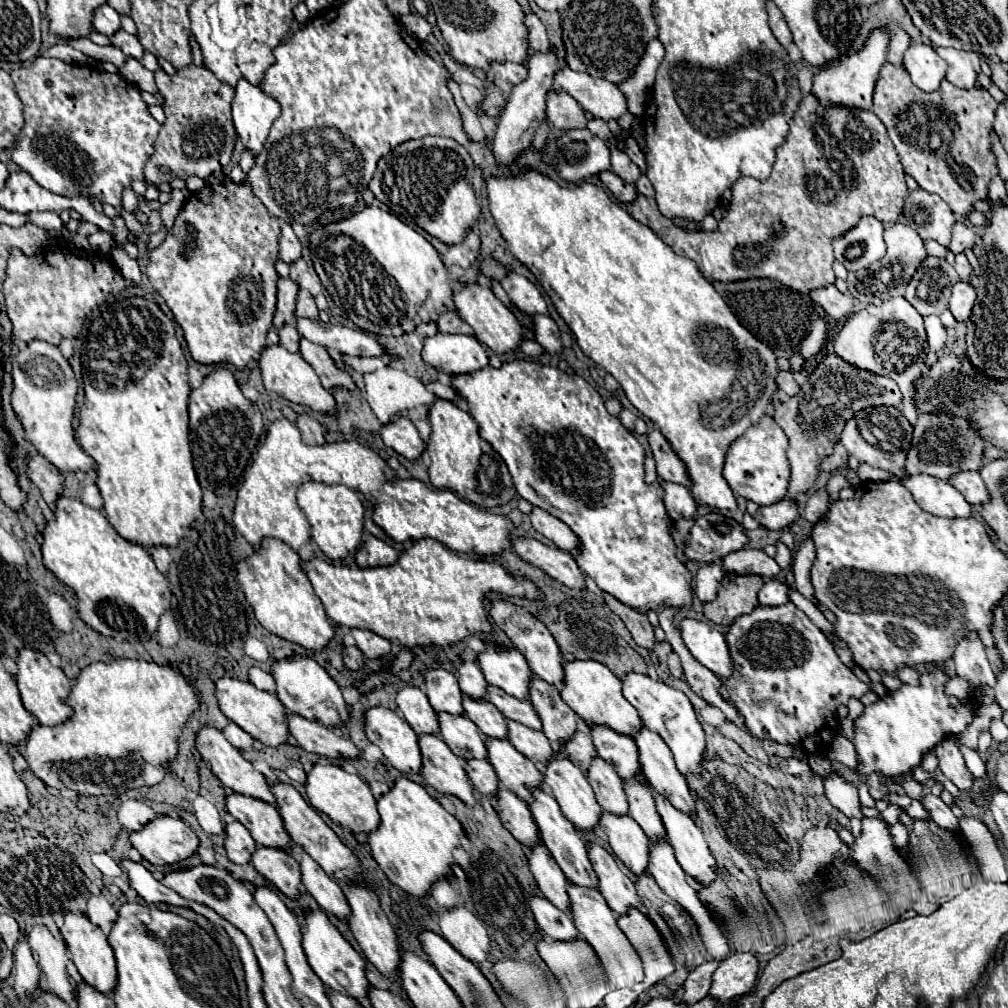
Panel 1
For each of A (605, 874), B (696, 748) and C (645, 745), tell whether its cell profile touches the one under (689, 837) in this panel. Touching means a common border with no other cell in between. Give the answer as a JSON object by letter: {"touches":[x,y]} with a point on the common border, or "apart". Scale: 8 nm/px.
{"A":"apart","B":"apart","C":{"touches":[673,805]}}

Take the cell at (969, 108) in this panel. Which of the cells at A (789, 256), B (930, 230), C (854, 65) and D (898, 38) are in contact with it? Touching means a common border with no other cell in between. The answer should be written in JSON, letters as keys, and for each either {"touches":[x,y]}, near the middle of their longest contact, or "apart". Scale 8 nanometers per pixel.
{"A":{"touches":[889,139]},"B":{"touches":[941,199]},"C":{"touches":[875,84]},"D":{"touches":[895,65]}}

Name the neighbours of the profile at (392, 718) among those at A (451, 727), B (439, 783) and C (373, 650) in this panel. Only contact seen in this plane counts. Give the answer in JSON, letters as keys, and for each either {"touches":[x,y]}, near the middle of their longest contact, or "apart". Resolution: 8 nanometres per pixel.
{"A":"apart","B":{"touches":[421,754]},"C":"apart"}

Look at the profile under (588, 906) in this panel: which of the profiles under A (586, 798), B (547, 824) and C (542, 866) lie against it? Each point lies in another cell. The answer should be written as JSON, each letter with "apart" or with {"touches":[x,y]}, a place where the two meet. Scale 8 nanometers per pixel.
{"A":"apart","B":{"touches":[584,886]},"C":{"touches":[569,897]}}

